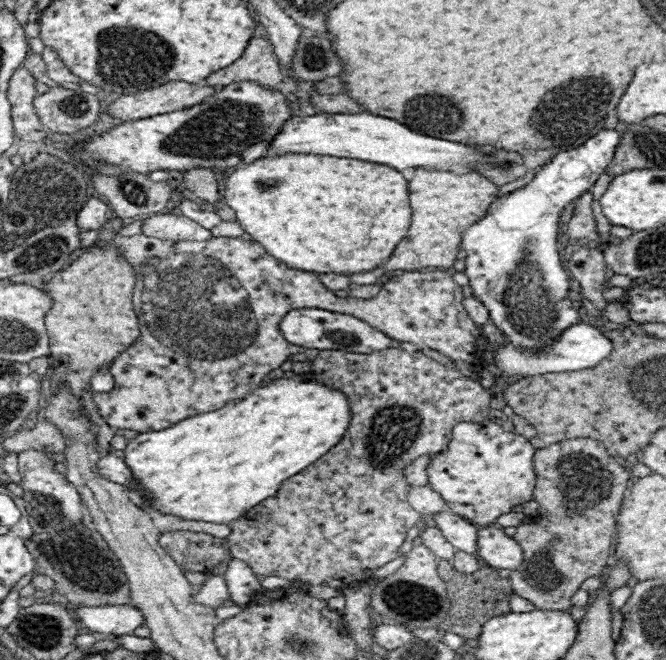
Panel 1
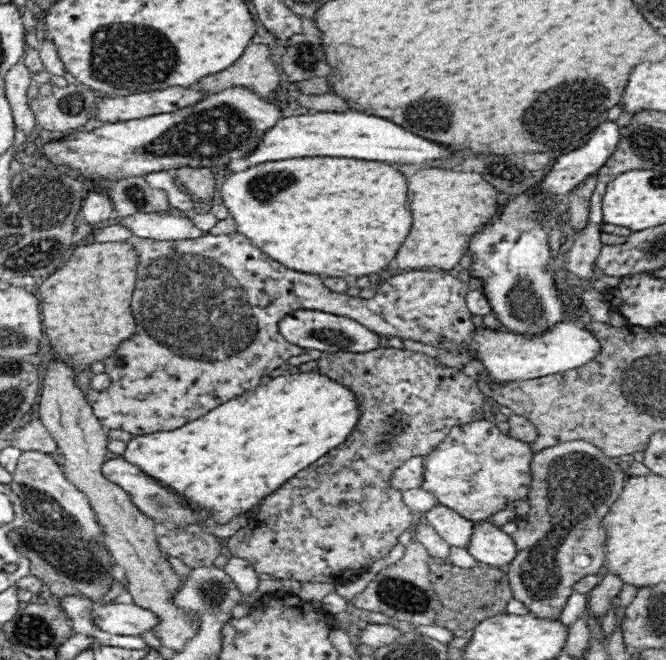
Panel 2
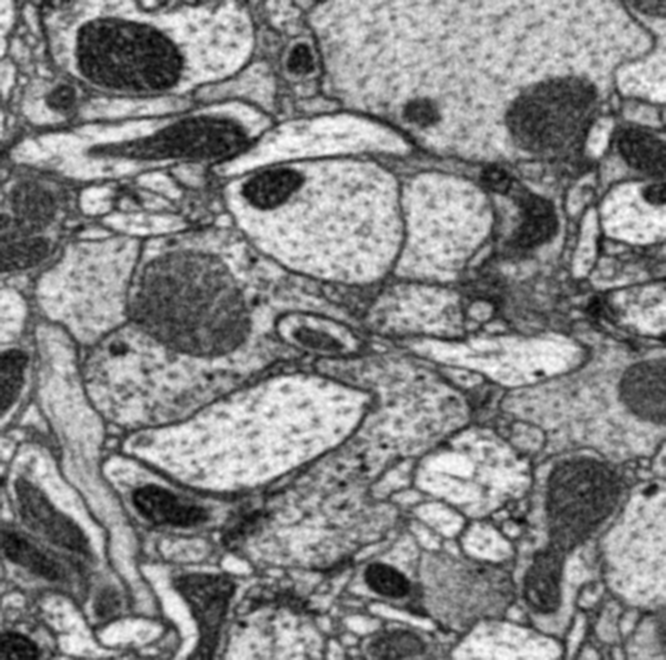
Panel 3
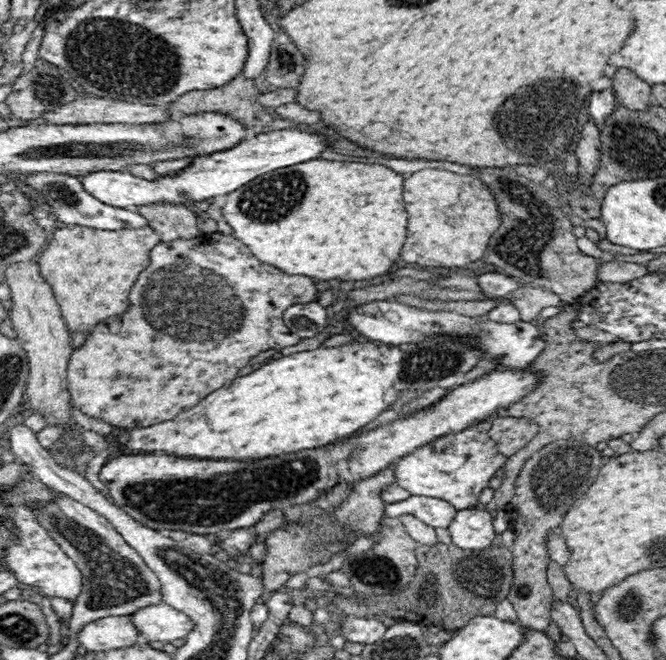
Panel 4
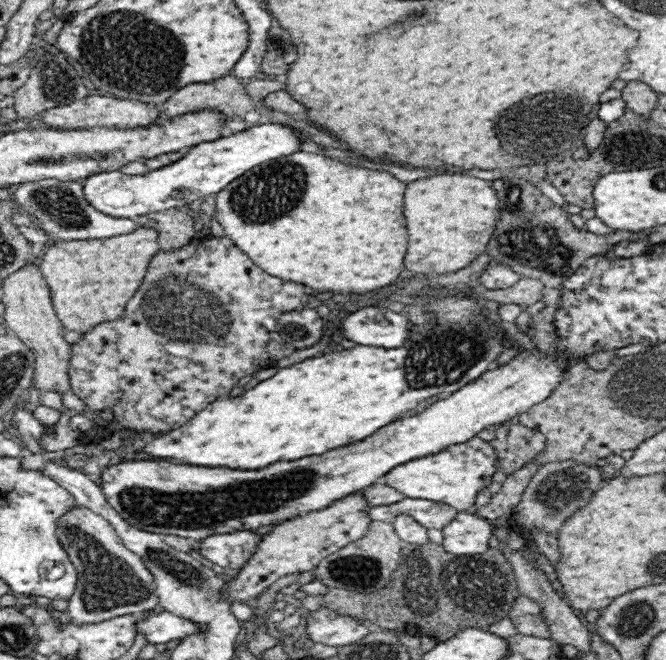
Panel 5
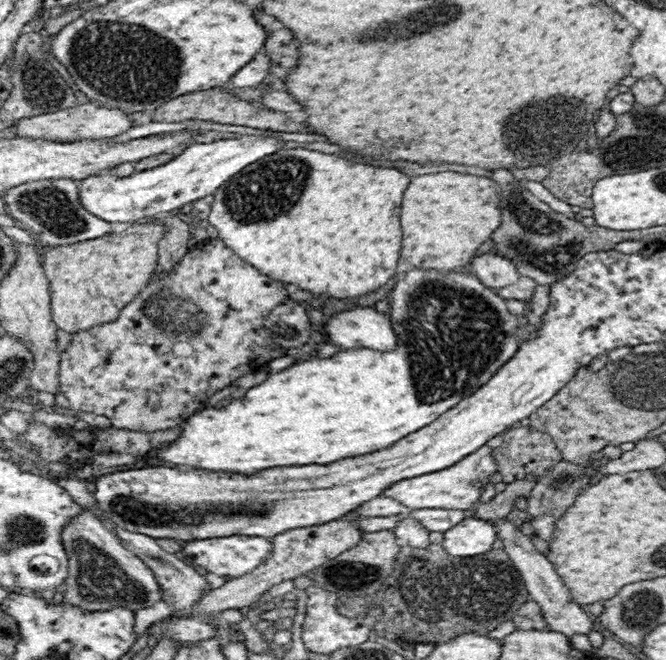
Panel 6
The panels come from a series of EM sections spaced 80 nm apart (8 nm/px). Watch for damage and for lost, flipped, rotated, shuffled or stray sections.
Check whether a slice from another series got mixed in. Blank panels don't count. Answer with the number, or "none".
none

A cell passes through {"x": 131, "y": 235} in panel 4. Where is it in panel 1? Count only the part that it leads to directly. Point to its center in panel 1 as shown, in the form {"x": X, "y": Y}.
{"x": 91, "y": 321}

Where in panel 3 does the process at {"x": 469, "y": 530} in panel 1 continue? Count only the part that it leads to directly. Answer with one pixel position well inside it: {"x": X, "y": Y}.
{"x": 446, "y": 522}

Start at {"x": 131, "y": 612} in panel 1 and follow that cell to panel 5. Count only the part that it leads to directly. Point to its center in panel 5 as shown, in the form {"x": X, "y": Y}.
{"x": 162, "y": 628}

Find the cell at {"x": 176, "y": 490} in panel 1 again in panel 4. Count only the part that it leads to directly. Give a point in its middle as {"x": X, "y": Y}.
{"x": 302, "y": 399}

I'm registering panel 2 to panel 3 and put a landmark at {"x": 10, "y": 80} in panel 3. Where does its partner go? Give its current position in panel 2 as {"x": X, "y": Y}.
{"x": 18, "y": 83}

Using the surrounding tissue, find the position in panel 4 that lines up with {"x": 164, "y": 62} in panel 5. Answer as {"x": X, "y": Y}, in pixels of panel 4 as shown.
{"x": 159, "y": 70}

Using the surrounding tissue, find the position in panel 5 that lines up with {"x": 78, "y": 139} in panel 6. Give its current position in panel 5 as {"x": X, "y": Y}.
{"x": 85, "y": 131}

